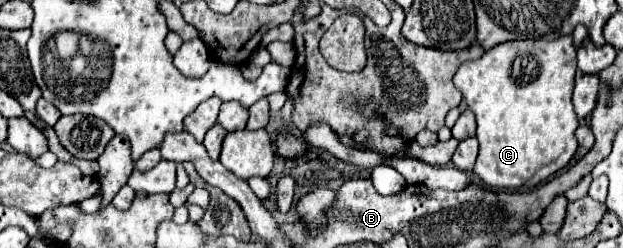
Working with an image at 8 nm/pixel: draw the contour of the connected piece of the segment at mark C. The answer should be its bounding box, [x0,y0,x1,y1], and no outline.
[454,35,578,189]

